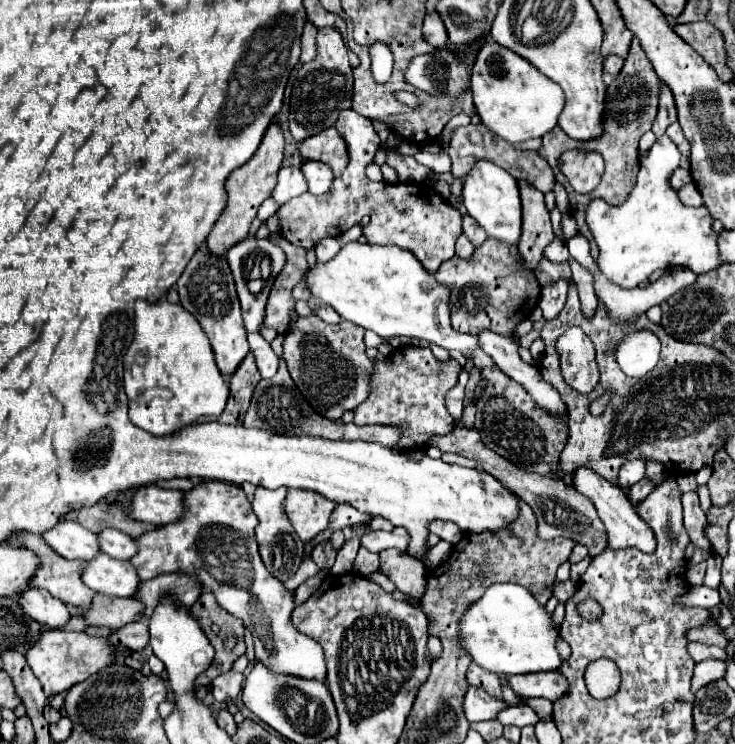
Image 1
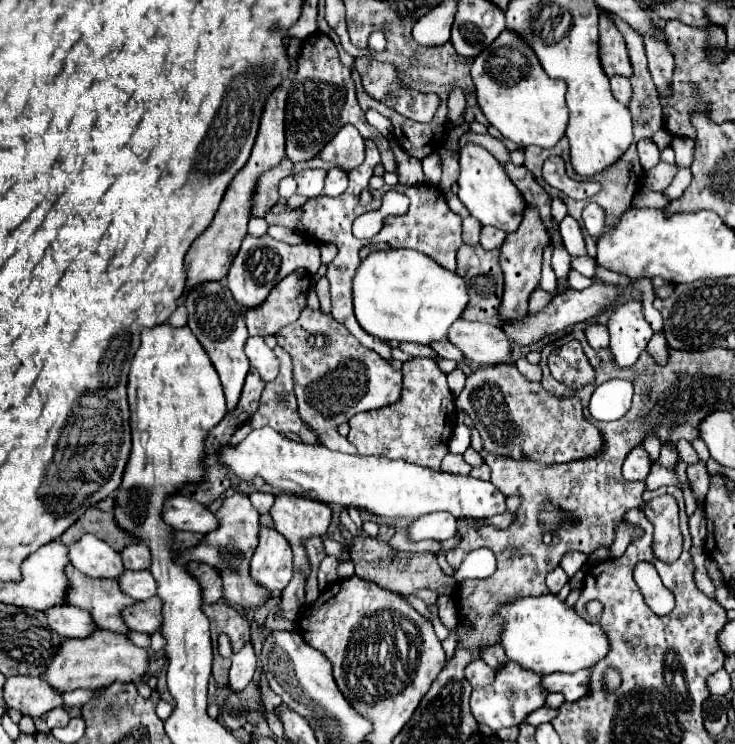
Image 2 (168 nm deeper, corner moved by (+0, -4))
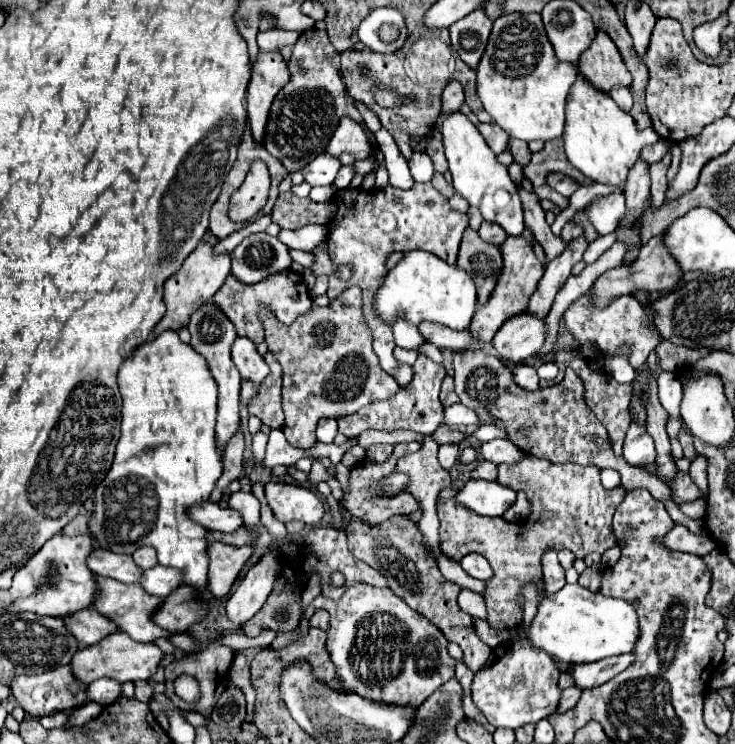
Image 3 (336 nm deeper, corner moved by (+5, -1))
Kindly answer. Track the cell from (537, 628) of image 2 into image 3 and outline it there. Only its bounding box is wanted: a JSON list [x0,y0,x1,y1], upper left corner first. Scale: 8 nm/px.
[512,583,640,665]

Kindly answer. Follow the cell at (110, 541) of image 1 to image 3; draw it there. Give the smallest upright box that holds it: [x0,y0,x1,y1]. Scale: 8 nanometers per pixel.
[132,547,158,569]

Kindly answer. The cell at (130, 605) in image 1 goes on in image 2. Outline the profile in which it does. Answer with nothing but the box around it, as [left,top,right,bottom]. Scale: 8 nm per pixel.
[121,596,161,634]

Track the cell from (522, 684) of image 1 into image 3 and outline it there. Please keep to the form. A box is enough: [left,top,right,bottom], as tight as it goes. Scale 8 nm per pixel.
[570,655,636,689]

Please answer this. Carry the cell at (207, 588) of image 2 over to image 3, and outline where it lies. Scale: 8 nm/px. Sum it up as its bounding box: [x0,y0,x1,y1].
[208,543,254,599]

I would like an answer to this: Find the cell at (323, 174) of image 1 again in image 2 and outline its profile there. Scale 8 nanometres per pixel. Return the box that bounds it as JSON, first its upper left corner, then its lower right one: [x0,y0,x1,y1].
[323,168,347,196]

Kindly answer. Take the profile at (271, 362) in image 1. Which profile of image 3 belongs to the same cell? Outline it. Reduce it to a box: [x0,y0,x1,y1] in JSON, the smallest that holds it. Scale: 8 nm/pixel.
[232,337,268,383]

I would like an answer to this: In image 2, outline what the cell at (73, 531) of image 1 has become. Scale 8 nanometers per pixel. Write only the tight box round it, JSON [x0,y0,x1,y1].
[69,534,123,578]

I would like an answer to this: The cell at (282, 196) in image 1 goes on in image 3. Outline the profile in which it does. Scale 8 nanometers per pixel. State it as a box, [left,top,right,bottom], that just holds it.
[302,153,342,187]

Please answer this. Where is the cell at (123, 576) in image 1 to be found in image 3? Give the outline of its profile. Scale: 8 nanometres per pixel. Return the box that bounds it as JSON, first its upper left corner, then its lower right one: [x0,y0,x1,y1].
[140,565,184,597]

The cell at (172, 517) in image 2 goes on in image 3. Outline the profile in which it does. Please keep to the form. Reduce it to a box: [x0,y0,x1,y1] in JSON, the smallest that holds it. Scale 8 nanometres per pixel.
[192,503,244,533]

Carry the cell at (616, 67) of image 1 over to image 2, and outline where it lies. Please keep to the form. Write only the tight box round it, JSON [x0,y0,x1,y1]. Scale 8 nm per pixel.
[611,76,631,104]

